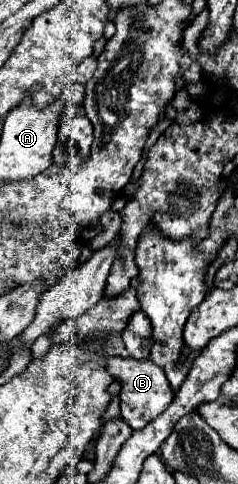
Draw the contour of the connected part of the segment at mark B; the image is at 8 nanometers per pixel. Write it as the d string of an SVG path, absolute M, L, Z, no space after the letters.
M108 357L106 369L116 381L122 383L120 391L120 413L130 423L132 429L142 429L146 423L150 423L154 417L158 417L174 399L174 391L170 389L170 383L164 375L164 369L154 365L150 359L134 359L134 357Z

